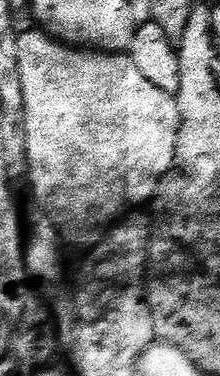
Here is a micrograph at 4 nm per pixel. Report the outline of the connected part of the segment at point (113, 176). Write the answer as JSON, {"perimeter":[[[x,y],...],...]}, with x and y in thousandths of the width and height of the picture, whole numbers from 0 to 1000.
{"perimeter":[[[200,82],[109,85],[82,93],[86,112],[86,207],[105,207],[105,293],[114,295],[114,332],[123,335],[123,471],[150,487],[150,511],[191,543],[200,572],[218,574],[282,620],[314,628],[386,628],[436,606],[473,609],[509,598],[582,553],[618,543],[659,543],[714,519],[714,497],[732,476],[768,460],[795,420],[805,359],[823,332],[823,306],[805,290],[791,247],[723,239],[691,218],[668,218],[614,165],[577,144],[464,138],[455,133],[391,133],[364,122],[318,122],[282,109],[241,104]]]}

